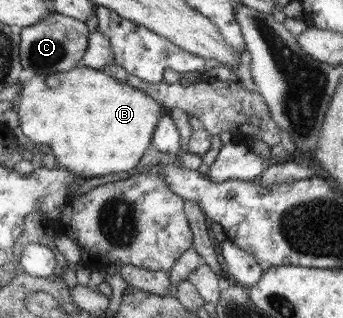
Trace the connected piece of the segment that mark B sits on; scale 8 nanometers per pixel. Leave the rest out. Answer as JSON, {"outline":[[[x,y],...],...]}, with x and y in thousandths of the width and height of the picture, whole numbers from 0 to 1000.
{"outline":[[[245,201],[201,226],[93,239],[85,258],[67,261],[50,336],[70,428],[99,453],[146,459],[169,522],[257,563],[385,535],[414,503],[437,440],[449,440],[452,403],[472,371],[472,330],[434,292]]]}

